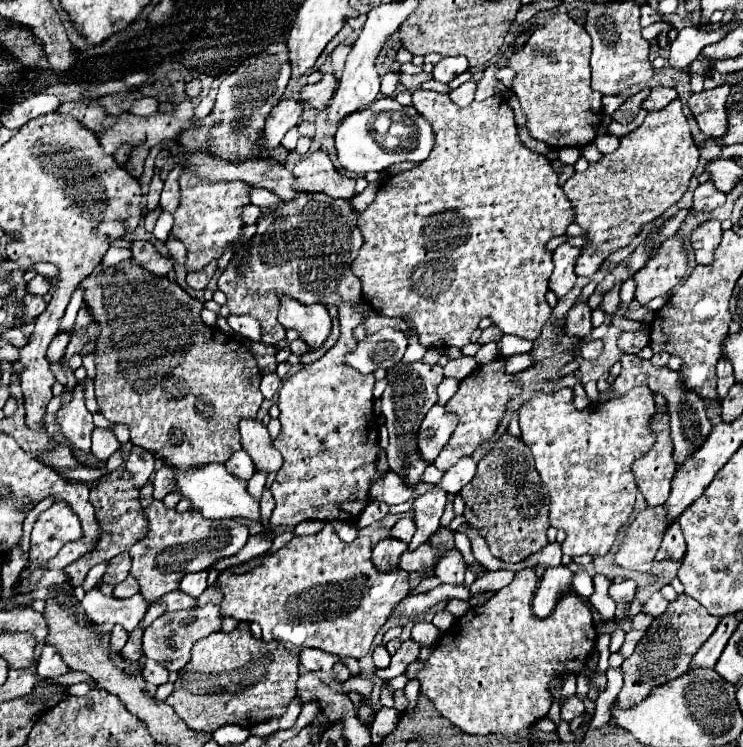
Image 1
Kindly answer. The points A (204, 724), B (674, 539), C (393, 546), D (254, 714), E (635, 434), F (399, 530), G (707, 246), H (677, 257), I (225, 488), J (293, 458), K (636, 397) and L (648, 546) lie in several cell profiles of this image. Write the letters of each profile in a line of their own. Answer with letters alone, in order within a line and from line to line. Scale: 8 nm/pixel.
A D
B
C
E K
F
G
H
I
J
L

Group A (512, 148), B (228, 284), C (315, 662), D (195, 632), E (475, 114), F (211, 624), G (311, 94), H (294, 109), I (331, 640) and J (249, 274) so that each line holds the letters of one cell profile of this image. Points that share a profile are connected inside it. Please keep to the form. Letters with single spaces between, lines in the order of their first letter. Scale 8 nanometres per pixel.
A E
B J
C
D F
G
H
I

